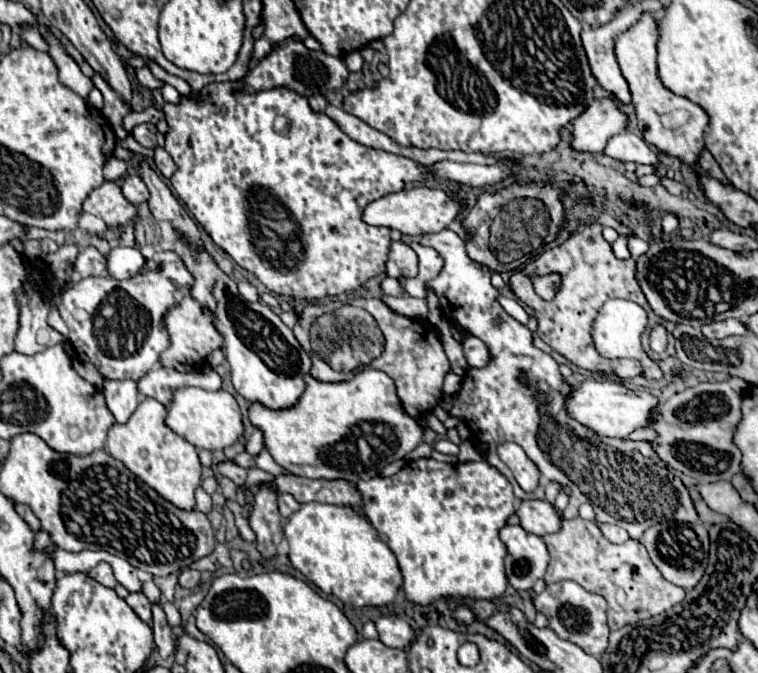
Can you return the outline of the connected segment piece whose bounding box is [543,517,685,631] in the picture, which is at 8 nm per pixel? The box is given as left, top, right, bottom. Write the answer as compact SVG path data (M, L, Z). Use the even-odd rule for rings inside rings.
M581 517L571 521L561 519L561 529L557 533L545 535L543 541L547 543L551 555L551 563L543 577L545 583L571 579L583 589L601 595L607 601L607 623L611 631L659 615L681 603L685 597L681 587L663 579L639 541L629 539L623 545L615 545L593 521L585 521Z

